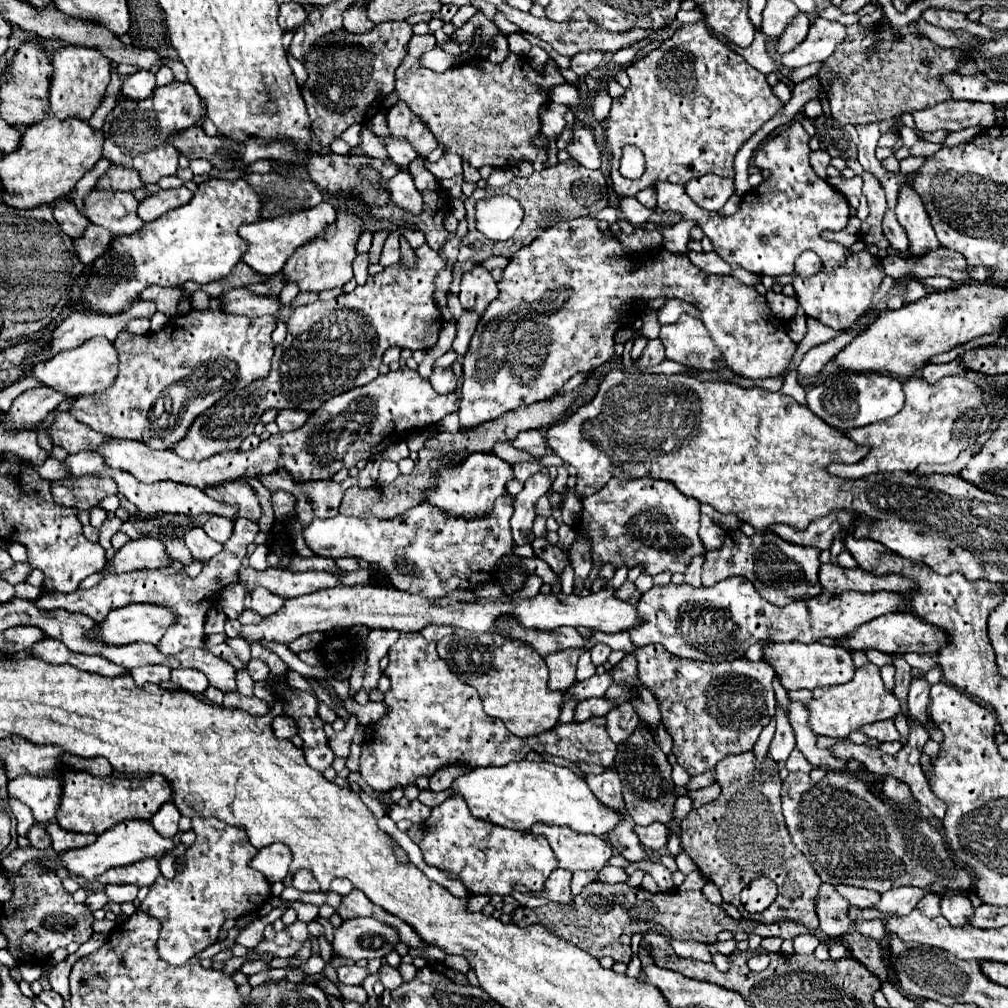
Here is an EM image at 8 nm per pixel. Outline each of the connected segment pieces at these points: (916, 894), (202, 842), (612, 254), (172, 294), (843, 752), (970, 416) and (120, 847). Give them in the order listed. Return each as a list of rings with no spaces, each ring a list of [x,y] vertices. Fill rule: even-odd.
[[[901,887],[901,889],[891,889],[887,893],[881,893],[881,899],[873,905],[873,909],[865,907],[849,907],[851,921],[859,919],[879,919],[881,913],[891,913],[891,915],[907,915],[909,911],[915,909],[917,901],[925,895],[925,891],[915,889],[915,887]]]
[[[193,817],[191,821],[197,839],[181,857],[183,865],[179,867],[177,877],[159,877],[159,881],[151,885],[145,901],[139,905],[141,911],[163,921],[159,955],[171,965],[183,965],[199,951],[213,945],[225,919],[237,919],[259,911],[271,897],[269,881],[249,867],[249,859],[257,853],[257,849],[247,841],[247,833],[243,833],[243,829],[203,817]]]
[[[579,217],[577,221],[561,221],[559,225],[543,231],[531,245],[519,249],[505,267],[503,279],[499,281],[499,295],[483,313],[475,337],[469,343],[469,351],[463,357],[459,429],[467,431],[497,419],[505,411],[549,399],[575,373],[599,369],[615,355],[613,337],[617,329],[613,329],[613,323],[625,323],[625,305],[655,297],[677,297],[693,303],[733,373],[749,379],[785,375],[797,347],[789,339],[785,325],[777,319],[777,315],[771,313],[765,297],[759,295],[755,287],[747,287],[731,275],[703,273],[689,261],[687,255],[673,255],[669,251],[657,251],[657,255],[645,259],[637,271],[631,271],[631,255],[625,253],[621,243],[613,235],[601,235],[597,229],[597,219]],[[501,321],[509,321],[513,325],[509,329],[509,337],[495,335],[501,331],[501,325],[497,325]]]
[[[149,287],[141,293],[141,299],[151,299],[157,305],[157,311],[173,317],[177,313],[177,301],[179,301],[181,289],[165,289],[165,287]]]
[[[907,717],[907,723],[909,723],[909,727],[911,727],[909,743],[903,745],[903,749],[901,749],[897,755],[875,755],[875,749],[873,749],[873,747],[869,747],[869,745],[855,745],[855,743],[849,741],[849,739],[839,741],[839,743],[833,745],[829,751],[831,751],[833,757],[837,757],[837,759],[843,761],[843,763],[847,763],[847,761],[851,761],[851,759],[857,759],[869,773],[875,773],[875,775],[881,775],[881,777],[887,775],[887,773],[891,773],[891,775],[899,777],[901,781],[907,781],[907,785],[909,785],[909,789],[911,789],[911,795],[913,795],[921,805],[929,807],[937,819],[943,819],[945,813],[947,813],[947,805],[945,805],[939,797],[935,797],[935,793],[929,789],[927,779],[925,779],[925,775],[923,775],[923,771],[921,771],[921,765],[919,765],[919,755],[921,755],[923,745],[925,745],[927,739],[929,739],[929,731],[927,731],[925,725],[921,725],[921,723],[917,723],[917,721],[911,721],[909,717]]]
[[[909,377],[903,383],[903,393],[905,393],[905,405],[903,409],[887,419],[887,421],[879,421],[875,425],[867,425],[863,429],[849,429],[849,437],[857,443],[857,445],[867,445],[871,451],[867,453],[867,457],[855,465],[829,465],[827,471],[839,475],[839,477],[849,477],[849,479],[861,479],[867,477],[871,473],[893,473],[893,471],[915,471],[919,465],[923,463],[951,463],[953,459],[957,459],[957,455],[967,449],[971,443],[977,441],[977,437],[981,433],[987,431],[991,419],[989,413],[985,409],[983,403],[983,391],[969,379],[963,377],[943,377],[939,379],[935,385],[929,385],[927,381],[923,381],[921,377]]]
[[[131,819],[131,821],[123,821],[123,823],[115,825],[115,827],[111,827],[107,833],[101,833],[93,845],[61,853],[59,857],[63,859],[63,863],[69,869],[71,877],[83,877],[87,881],[93,881],[97,875],[105,873],[111,867],[133,865],[133,863],[143,861],[147,857],[161,859],[163,855],[167,855],[173,849],[175,849],[173,839],[161,837],[155,831],[155,827],[151,825],[151,821],[135,821],[135,819]]]

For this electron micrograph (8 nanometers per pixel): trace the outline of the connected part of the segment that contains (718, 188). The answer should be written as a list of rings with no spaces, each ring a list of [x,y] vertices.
[[[719,175],[695,177],[685,185],[687,195],[705,211],[719,211],[727,199],[733,195],[733,179],[723,179]]]

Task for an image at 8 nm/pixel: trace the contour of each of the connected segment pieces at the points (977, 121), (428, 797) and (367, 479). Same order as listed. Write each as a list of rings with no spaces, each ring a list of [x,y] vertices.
[[[943,101],[939,105],[911,113],[915,127],[923,133],[935,133],[939,129],[953,133],[967,127],[993,127],[995,125],[995,107],[979,105],[975,101]]]
[[[427,789],[427,791],[421,791],[417,799],[419,799],[423,805],[427,805],[429,809],[433,809],[433,807],[437,807],[441,801],[445,801],[447,797],[451,797],[451,789],[447,789],[447,791],[441,791],[441,793],[435,793],[435,791]]]
[[[369,459],[365,469],[359,471],[357,479],[359,479],[359,487],[367,489],[369,485],[373,485],[377,481],[377,473],[379,473],[379,459]]]

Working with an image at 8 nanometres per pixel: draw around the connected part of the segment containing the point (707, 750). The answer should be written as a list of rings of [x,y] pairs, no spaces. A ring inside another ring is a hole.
[[[499,621],[499,631],[507,637],[519,637],[533,645],[543,657],[561,649],[593,649],[597,643],[605,643],[611,649],[623,649],[637,659],[639,679],[659,701],[661,721],[667,733],[673,737],[673,755],[677,763],[689,773],[699,775],[717,765],[723,757],[739,755],[753,749],[761,729],[775,715],[775,671],[767,661],[749,661],[745,657],[727,663],[703,663],[683,659],[667,653],[661,645],[635,647],[629,633],[599,633],[593,631],[589,639],[581,637],[577,629],[555,629],[551,633],[523,633],[515,629],[515,621]]]

